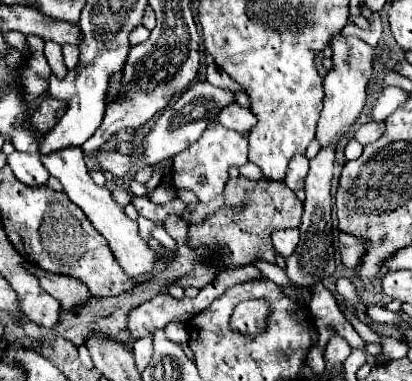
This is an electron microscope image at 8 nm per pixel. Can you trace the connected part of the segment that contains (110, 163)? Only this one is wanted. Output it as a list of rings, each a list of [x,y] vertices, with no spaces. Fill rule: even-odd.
[[[100,150],[100,152],[96,154],[96,158],[98,158],[98,164],[100,164],[102,170],[108,170],[108,172],[112,172],[112,174],[118,176],[118,178],[126,176],[126,172],[130,170],[130,158],[128,158],[128,156],[122,156],[122,154],[118,154],[118,152]]]

